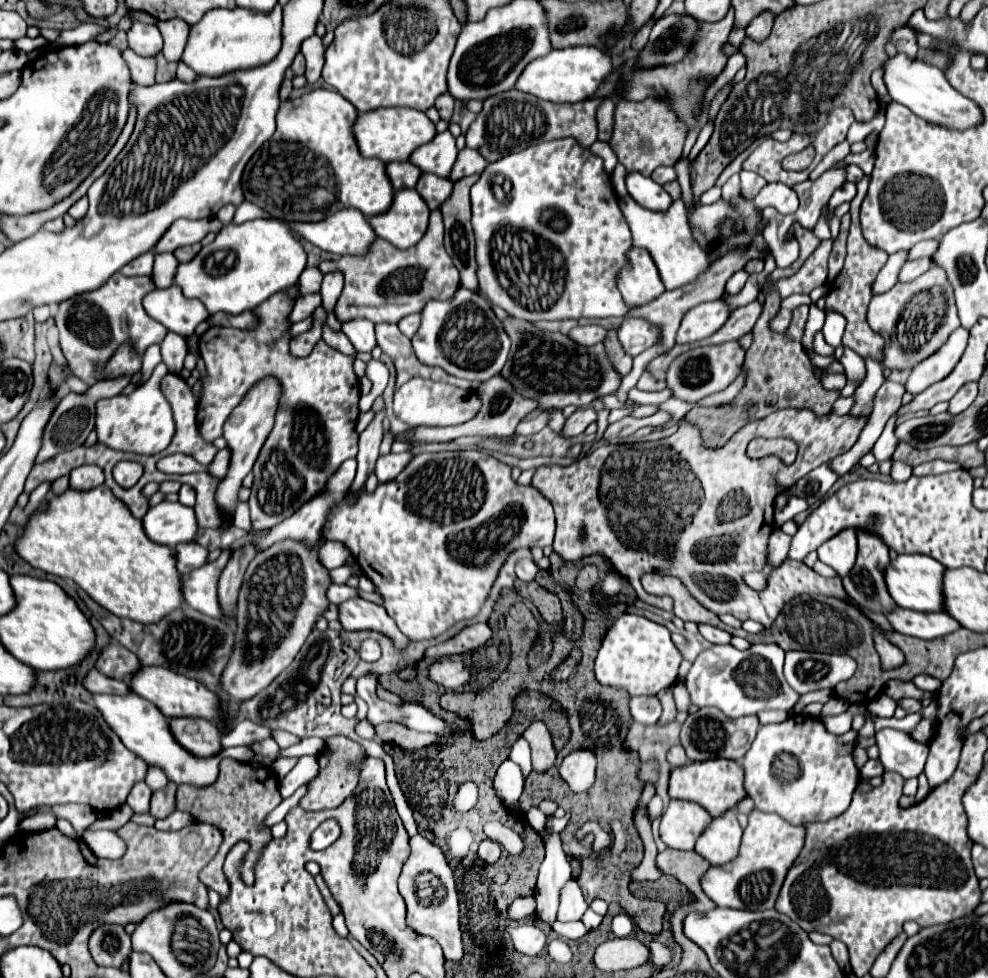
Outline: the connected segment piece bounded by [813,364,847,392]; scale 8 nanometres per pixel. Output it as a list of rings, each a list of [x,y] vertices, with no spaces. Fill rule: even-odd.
[[[813,364],[813,372],[815,372],[815,376],[819,378],[821,386],[823,386],[825,390],[829,390],[829,392],[839,392],[839,390],[843,390],[843,386],[845,386],[845,382],[847,382],[845,374],[825,374],[825,372],[821,372],[815,364]]]

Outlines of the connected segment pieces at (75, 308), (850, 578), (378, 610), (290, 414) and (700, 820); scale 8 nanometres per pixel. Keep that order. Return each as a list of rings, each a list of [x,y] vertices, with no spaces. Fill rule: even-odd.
[[[115,272],[101,288],[83,292],[81,296],[73,296],[71,300],[59,304],[59,312],[55,314],[55,324],[59,328],[59,346],[69,366],[83,382],[91,386],[95,380],[93,364],[99,360],[109,360],[125,340],[133,340],[139,352],[145,352],[151,344],[163,342],[167,328],[155,322],[141,304],[141,300],[153,288],[155,284],[149,276],[127,278],[121,272]]]
[[[857,530],[857,540],[857,562],[853,570],[843,578],[843,588],[847,596],[857,604],[865,604],[877,612],[883,612],[895,604],[883,580],[883,568],[889,562],[889,548],[873,532]]]
[[[349,598],[339,606],[339,622],[343,630],[377,630],[389,636],[397,648],[405,648],[409,638],[401,634],[395,620],[385,612],[383,606],[367,602],[363,598]]]
[[[287,292],[273,294],[253,310],[257,328],[237,330],[211,326],[199,338],[199,354],[207,366],[197,408],[197,424],[203,440],[213,442],[221,436],[223,422],[231,410],[261,378],[273,376],[281,382],[281,404],[275,426],[253,470],[255,480],[249,498],[253,530],[267,530],[289,518],[305,500],[325,490],[325,480],[329,480],[329,474],[333,476],[341,462],[355,458],[358,453],[359,434],[355,422],[359,416],[359,378],[353,372],[355,358],[323,342],[319,342],[307,358],[291,356],[289,314],[293,304],[295,300]]]
[[[671,800],[661,816],[659,834],[669,848],[693,850],[699,834],[709,824],[709,812],[695,802]]]

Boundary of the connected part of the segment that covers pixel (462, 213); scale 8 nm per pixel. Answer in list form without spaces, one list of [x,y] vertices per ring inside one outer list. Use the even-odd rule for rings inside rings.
[[[465,176],[453,186],[453,196],[441,204],[441,214],[445,222],[445,248],[453,264],[461,274],[461,286],[477,288],[477,262],[475,262],[475,238],[471,228],[471,204],[469,188],[479,176]]]

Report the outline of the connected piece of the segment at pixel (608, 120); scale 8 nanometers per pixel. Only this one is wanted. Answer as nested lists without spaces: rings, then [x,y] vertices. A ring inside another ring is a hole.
[[[606,98],[599,106],[596,114],[596,120],[598,124],[598,140],[609,141],[613,133],[613,114],[615,109],[615,103]]]

